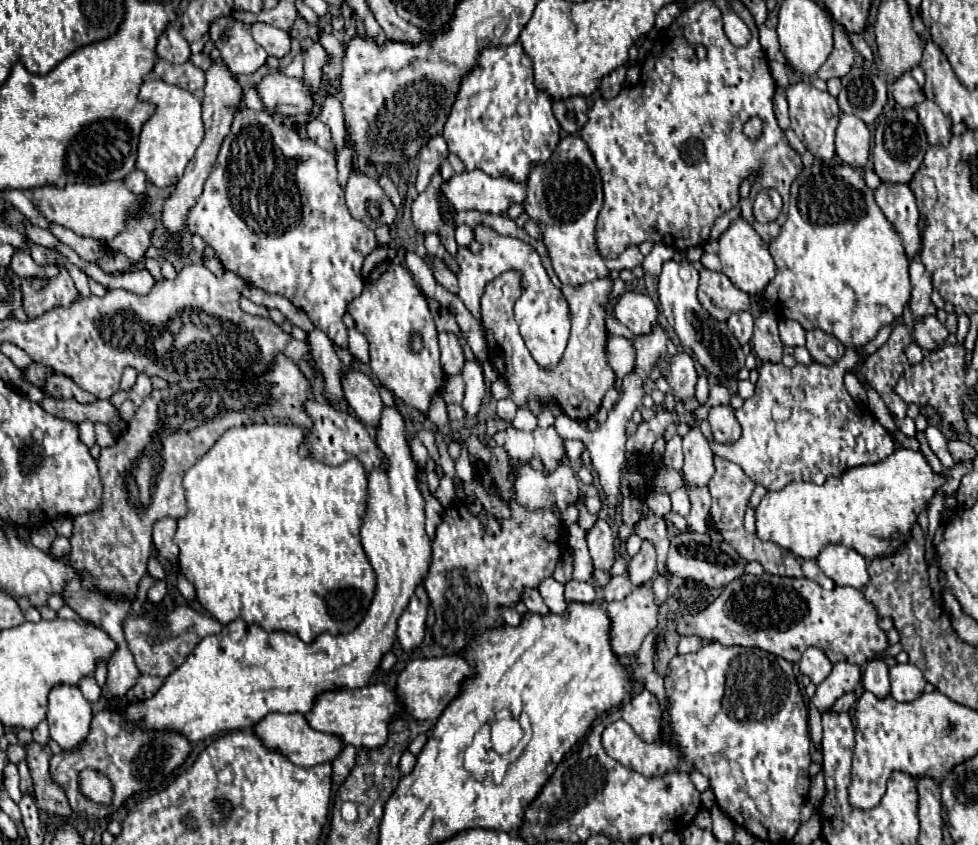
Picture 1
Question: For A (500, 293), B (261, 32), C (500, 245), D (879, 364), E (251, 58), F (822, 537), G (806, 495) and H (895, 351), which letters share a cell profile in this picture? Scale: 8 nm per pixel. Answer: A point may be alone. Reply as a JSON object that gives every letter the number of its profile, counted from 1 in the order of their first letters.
{"A":1,"B":2,"C":3,"D":4,"E":5,"F":6,"G":6,"H":4}

